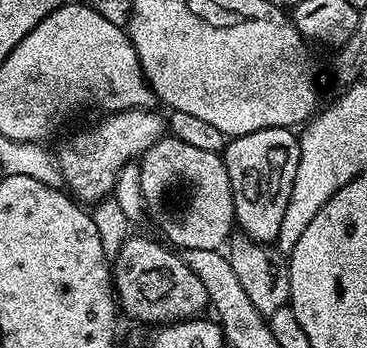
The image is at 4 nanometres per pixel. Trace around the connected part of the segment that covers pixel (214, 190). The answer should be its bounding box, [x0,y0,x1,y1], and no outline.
[139,136,235,251]

